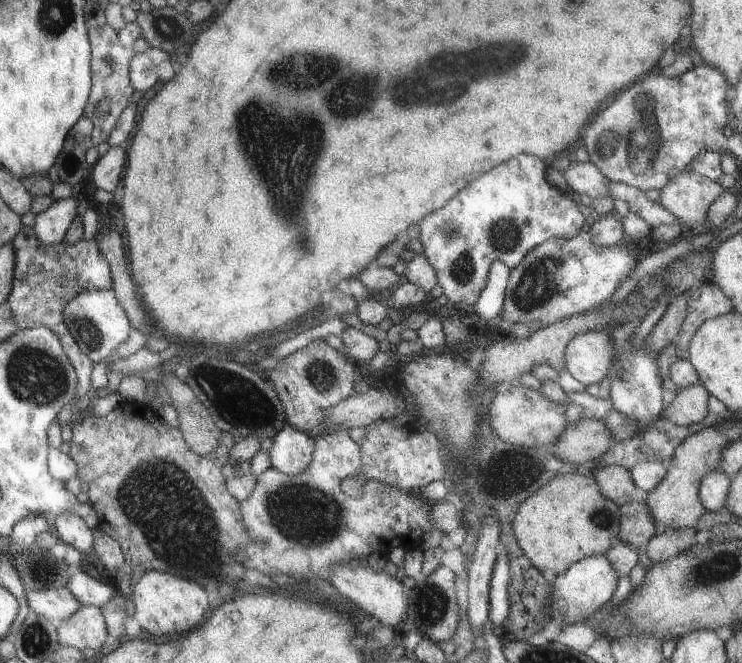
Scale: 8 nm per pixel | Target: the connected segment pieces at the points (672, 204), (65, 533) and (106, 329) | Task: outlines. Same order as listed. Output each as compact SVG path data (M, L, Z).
M682 171L661 188L658 202L671 212L683 227L694 232L694 226L700 225L706 218L710 205L725 191L718 182L703 177L694 171Z
M64 512L56 518L55 525L59 542L74 546L80 553L88 552L93 546L92 530L78 514Z
M112 288L80 292L76 298L66 302L61 314L64 316L67 330L72 334L78 348L92 360L94 365L106 362L107 358L115 356L118 346L128 340L130 336L131 325L128 316L122 306L118 304Z

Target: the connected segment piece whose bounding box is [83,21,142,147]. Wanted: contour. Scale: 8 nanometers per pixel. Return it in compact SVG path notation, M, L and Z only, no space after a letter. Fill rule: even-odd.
M136 21L126 23L122 30L114 30L108 23L98 28L89 29L89 42L91 46L91 89L83 112L84 117L93 120L91 130L91 142L94 147L98 147L102 142L107 142L110 133L114 130L120 114L128 106L130 96L134 94L135 88L129 79L129 62L136 54L133 44L142 37L142 30ZM107 99L109 109L104 116L97 117L95 108L100 101Z

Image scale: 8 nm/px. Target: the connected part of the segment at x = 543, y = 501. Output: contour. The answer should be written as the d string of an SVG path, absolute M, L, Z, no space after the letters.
M608 465L601 468L594 477L588 475L581 475L578 473L566 473L559 474L554 478L551 478L548 482L545 482L541 487L537 488L537 491L529 496L524 502L519 504L518 510L515 512L515 517L512 519L513 533L520 545L520 548L524 551L524 554L530 559L530 562L541 571L553 570L556 575L564 573L573 564L576 564L579 560L589 556L605 555L612 545L618 540L619 526L621 519L621 506L630 501L630 494L636 490L633 478L630 471L627 468L618 465Z

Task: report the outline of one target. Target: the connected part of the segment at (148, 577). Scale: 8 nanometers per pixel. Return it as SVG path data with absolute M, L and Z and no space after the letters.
M156 570L146 571L134 586L130 586L130 591L134 594L132 598L136 605L134 620L144 630L156 636L186 634L200 625L206 610L210 608L208 591L196 581L185 580L172 574L156 572Z

